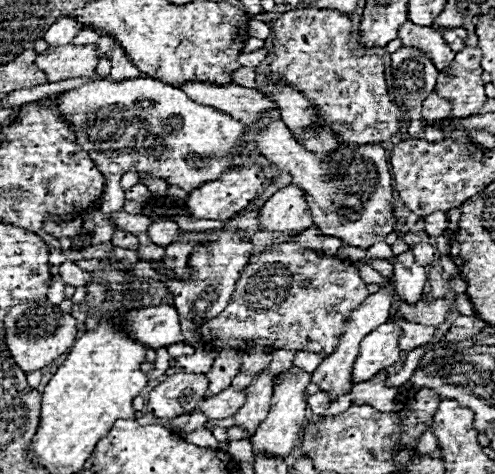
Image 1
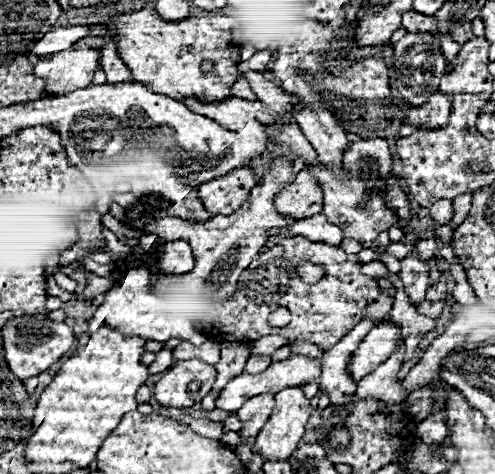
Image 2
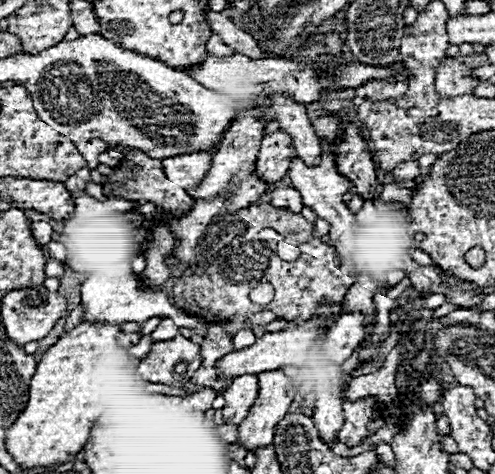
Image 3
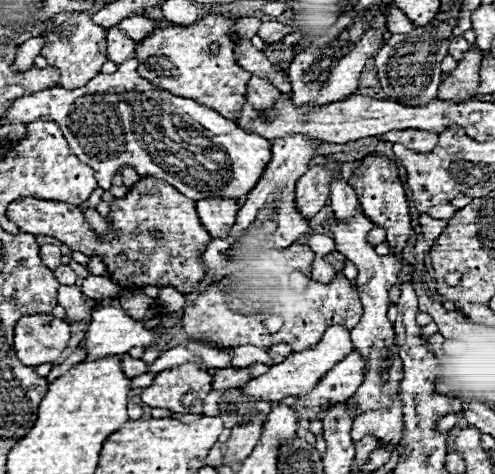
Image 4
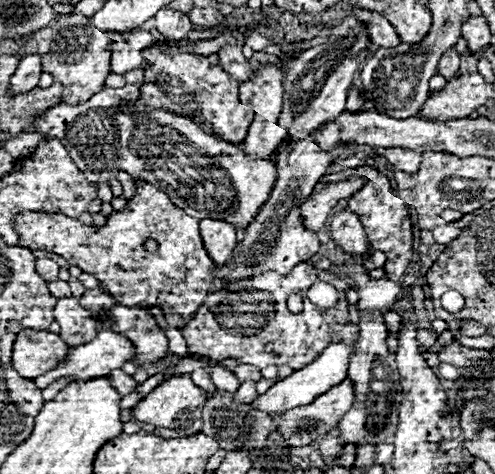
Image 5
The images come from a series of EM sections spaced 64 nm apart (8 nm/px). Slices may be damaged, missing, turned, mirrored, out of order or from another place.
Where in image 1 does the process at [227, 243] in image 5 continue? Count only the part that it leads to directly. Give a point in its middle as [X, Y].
[220, 200]

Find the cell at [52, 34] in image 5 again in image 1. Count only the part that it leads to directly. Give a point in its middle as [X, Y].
[64, 63]

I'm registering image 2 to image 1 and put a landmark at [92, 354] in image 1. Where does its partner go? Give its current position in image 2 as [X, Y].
[98, 345]

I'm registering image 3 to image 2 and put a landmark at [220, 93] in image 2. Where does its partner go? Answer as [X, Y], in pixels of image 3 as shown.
[191, 46]

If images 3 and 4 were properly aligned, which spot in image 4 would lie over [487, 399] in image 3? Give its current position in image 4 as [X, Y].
[494, 436]

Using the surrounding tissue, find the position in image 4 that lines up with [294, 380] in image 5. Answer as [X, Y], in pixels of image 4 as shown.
[298, 360]

